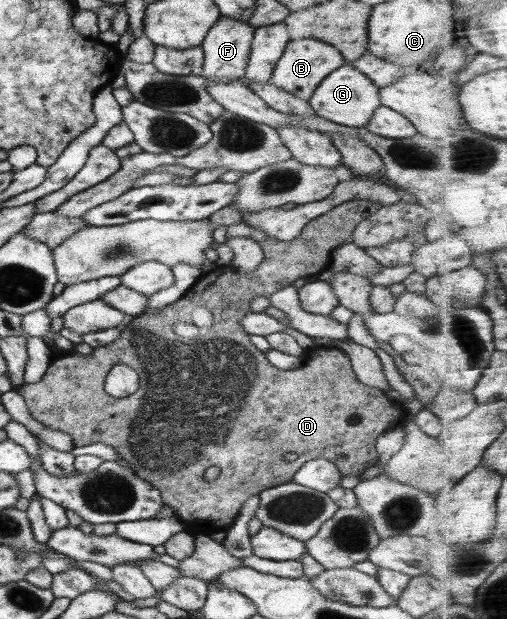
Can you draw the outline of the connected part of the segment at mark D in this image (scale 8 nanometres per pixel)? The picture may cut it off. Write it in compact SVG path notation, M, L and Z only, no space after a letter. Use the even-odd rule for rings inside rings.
M363 199L347 201L347 203L343 203L335 207L335 209L331 209L331 212L309 221L309 223L303 227L301 234L295 237L291 242L279 241L278 239L267 236L261 229L253 228L245 222L237 221L235 225L227 229L226 236L227 238L245 237L255 240L262 254L261 263L255 271L251 273L239 273L233 270L231 265L217 266L215 270L203 274L198 279L198 282L192 285L191 289L189 289L181 299L175 301L175 303L170 303L161 308L157 314L142 314L141 316L133 318L132 321L125 326L123 332L119 333L119 337L117 337L115 341L92 349L89 355L81 355L81 353L72 351L54 356L45 375L41 378L41 381L27 384L23 383L23 386L19 387L19 393L23 396L23 399L25 399L31 417L51 429L68 433L73 440L74 447L83 447L95 443L110 445L114 451L120 455L124 464L135 472L135 475L148 481L153 487L161 491L160 496L162 497L162 501L173 508L175 516L178 516L185 524L193 523L202 533L214 534L215 532L223 531L233 523L233 520L241 511L243 504L251 495L258 494L260 491L270 488L271 486L281 485L284 482L293 482L295 473L297 473L307 461L325 459L331 461L331 463L339 469L342 476L355 475L359 477L369 468L371 461L378 461L376 439L383 433L383 430L387 431L387 429L394 428L395 426L403 427L407 420L406 411L404 411L403 406L404 402L393 402L380 389L375 389L374 387L369 387L361 383L352 370L348 355L337 348L308 346L308 353L304 355L303 363L297 370L283 370L277 369L277 367L271 367L271 363L269 363L264 356L264 352L257 349L257 347L249 341L249 334L243 332L241 319L247 317L249 313L253 313L249 305L251 300L255 299L255 297L268 298L272 293L275 293L275 291L291 286L299 277L319 274L320 272L328 270L332 263L331 255L333 251L335 251L337 247L341 247L341 245L353 243L352 237L355 229L357 229L357 225L359 225L361 221L365 221L367 217L371 217L371 215L375 214L380 207L381 205L377 203L371 203L371 201L365 201ZM195 307L205 307L205 309L211 311L211 315L213 315L211 325L199 327L199 331L203 329L205 335L197 335L195 339L187 339L187 337L175 335L175 331L173 331L175 319L183 319L183 315L185 315L185 319L187 319L187 317L189 317L187 313L191 313ZM115 364L128 365L139 374L139 389L134 394L128 395L127 397L111 397L108 393L105 393L104 383L106 375ZM287 452L297 453L297 460L291 462L285 461L283 456Z

